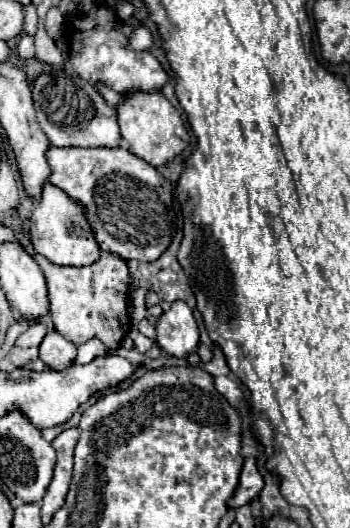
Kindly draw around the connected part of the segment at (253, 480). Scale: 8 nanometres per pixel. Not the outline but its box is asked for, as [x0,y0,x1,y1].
[228,458,264,508]

